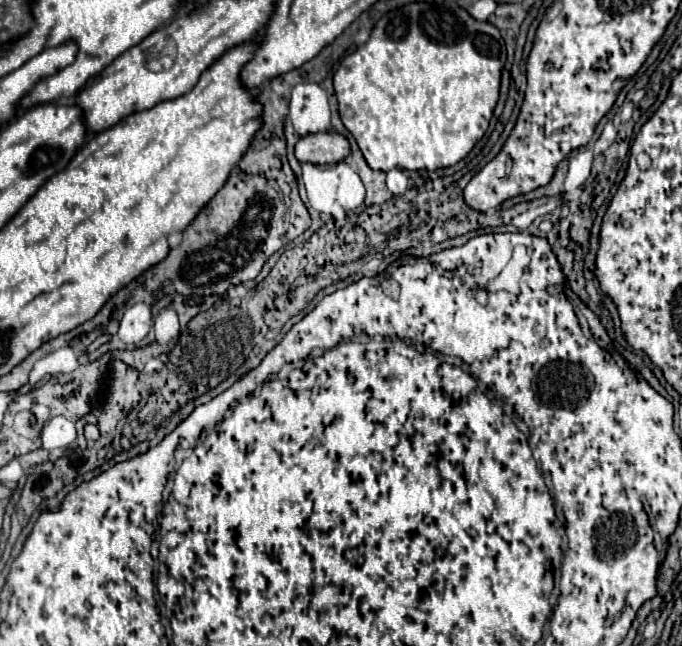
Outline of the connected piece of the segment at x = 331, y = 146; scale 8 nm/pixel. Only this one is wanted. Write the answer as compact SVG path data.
M324 132L324 134L310 134L298 140L296 144L296 158L300 164L334 164L342 162L350 154L348 140L338 132Z

